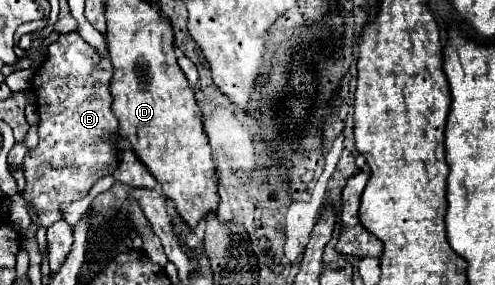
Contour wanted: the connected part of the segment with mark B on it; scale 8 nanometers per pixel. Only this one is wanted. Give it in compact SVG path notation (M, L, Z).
M76 30L68 34L60 34L56 42L48 46L48 58L40 64L38 72L32 78L32 86L38 96L38 146L26 154L24 158L24 176L26 176L26 190L24 198L34 206L40 218L40 226L50 226L62 218L60 204L82 200L92 184L106 174L112 174L118 168L120 152L118 152L118 120L110 110L112 96L110 96L110 78L112 78L112 64L108 56L102 56L96 48L92 48Z

